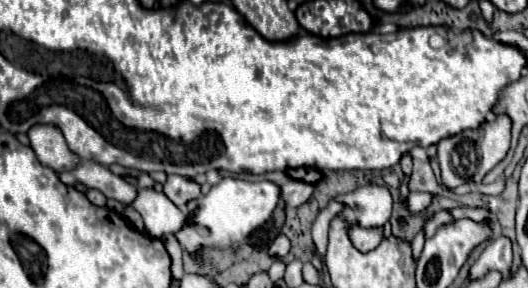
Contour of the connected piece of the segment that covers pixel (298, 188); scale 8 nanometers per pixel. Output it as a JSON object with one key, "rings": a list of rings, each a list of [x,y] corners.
{"rings":[[[289,180],[285,184],[279,186],[281,188],[281,200],[285,202],[285,208],[297,208],[303,202],[307,202],[313,194],[313,184],[305,184],[305,182],[295,182]]]}

